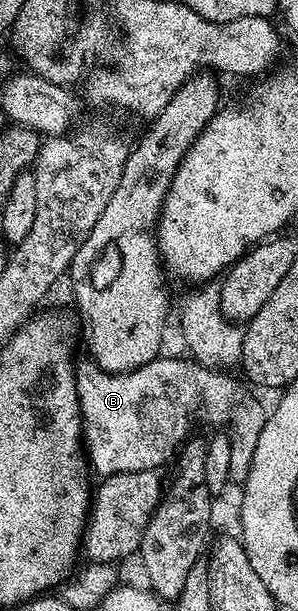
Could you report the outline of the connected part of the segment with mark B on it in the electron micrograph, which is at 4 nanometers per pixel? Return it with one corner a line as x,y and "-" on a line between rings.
159,355
127,373
102,373
90,357
81,357
75,371
82,432
90,468
100,478
115,474
160,470
190,436
195,416
217,426
231,425
233,451
230,480
244,483
259,434
268,417
267,407
255,399
235,378
200,361

